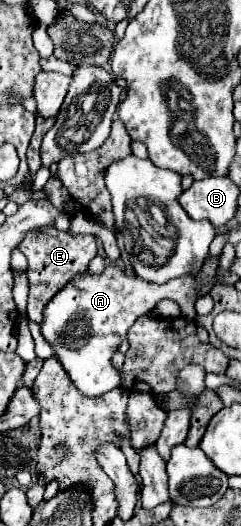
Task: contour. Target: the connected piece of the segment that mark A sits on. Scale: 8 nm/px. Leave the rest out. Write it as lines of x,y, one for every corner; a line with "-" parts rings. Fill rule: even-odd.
111,264
101,274
83,272
67,282
67,286
59,290
45,306
41,334
55,350
55,358
61,362
77,390
85,396
101,396
113,388
119,388
123,382
123,376
111,364
111,358
125,340
133,322
165,298
175,300
185,318
195,320
195,296
195,276
175,278
163,286
151,286
151,282
139,282
139,278
127,276
119,266

